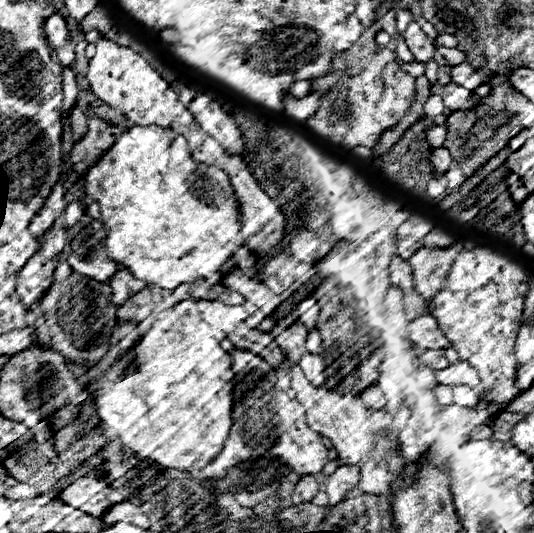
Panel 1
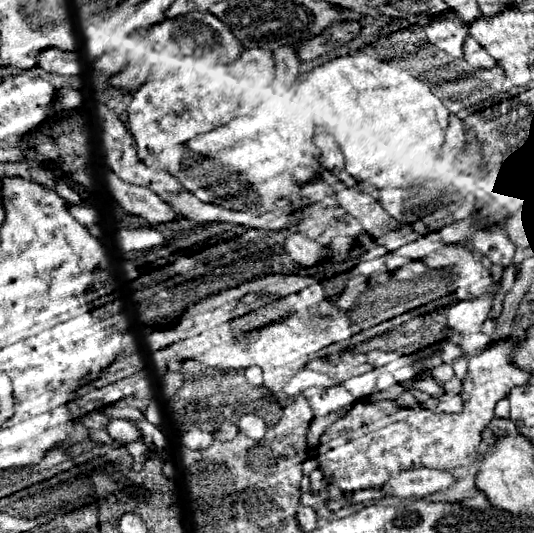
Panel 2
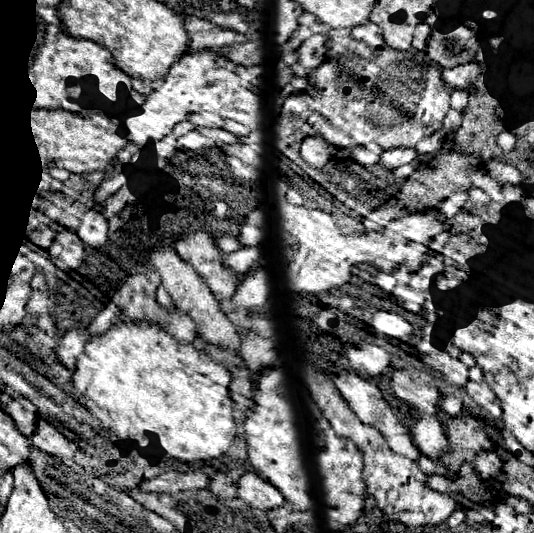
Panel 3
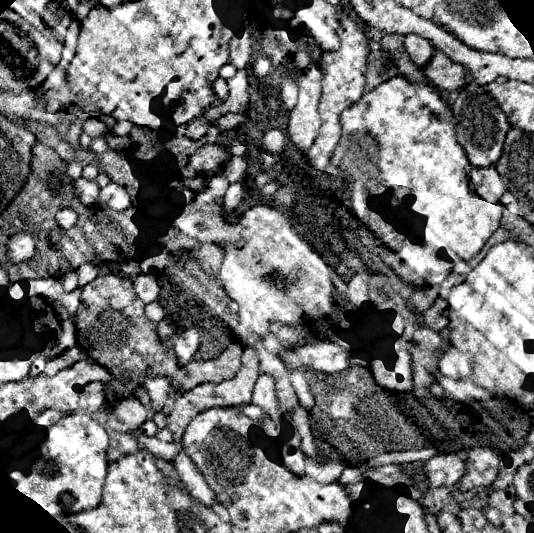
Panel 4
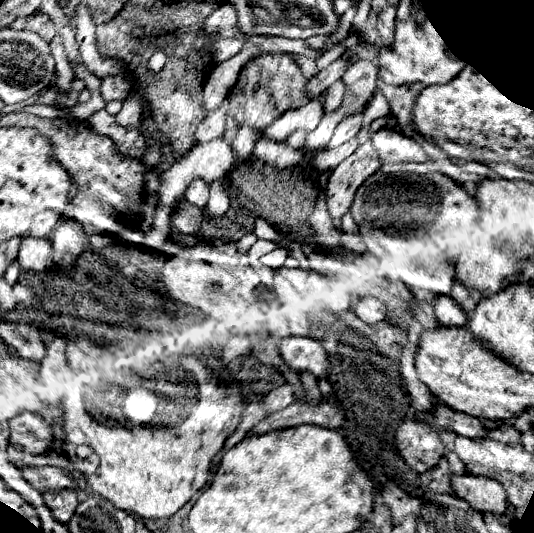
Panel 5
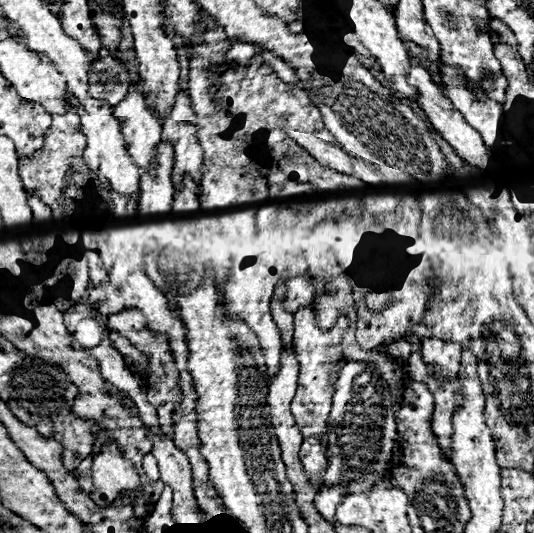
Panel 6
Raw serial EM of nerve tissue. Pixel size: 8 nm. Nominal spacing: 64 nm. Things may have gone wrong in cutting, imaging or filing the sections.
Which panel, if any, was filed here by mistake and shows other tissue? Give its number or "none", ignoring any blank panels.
6

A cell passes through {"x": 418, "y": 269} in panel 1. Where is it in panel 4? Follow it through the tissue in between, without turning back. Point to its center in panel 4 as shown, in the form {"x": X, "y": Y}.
{"x": 235, "y": 391}

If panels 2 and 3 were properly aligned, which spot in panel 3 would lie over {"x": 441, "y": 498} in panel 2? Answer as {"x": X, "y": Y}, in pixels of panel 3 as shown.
{"x": 221, "y": 34}

